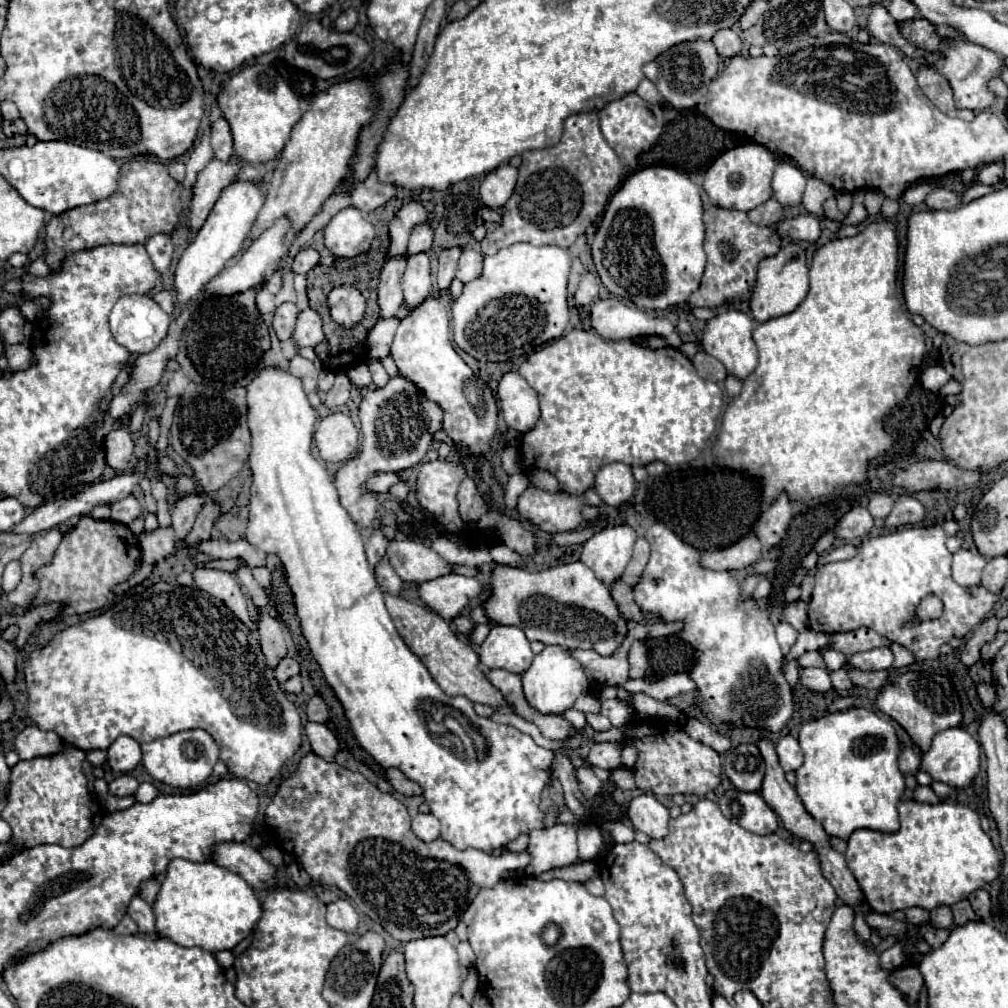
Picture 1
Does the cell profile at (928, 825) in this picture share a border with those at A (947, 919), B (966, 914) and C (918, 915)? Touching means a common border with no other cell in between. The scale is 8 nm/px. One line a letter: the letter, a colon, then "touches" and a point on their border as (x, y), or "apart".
A: touches (940, 904)
B: touches (958, 901)
C: touches (917, 907)

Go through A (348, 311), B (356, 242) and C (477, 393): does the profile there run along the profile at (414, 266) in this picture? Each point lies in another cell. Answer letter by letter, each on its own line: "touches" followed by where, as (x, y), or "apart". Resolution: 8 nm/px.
A: apart
B: apart
C: touches (419, 304)

